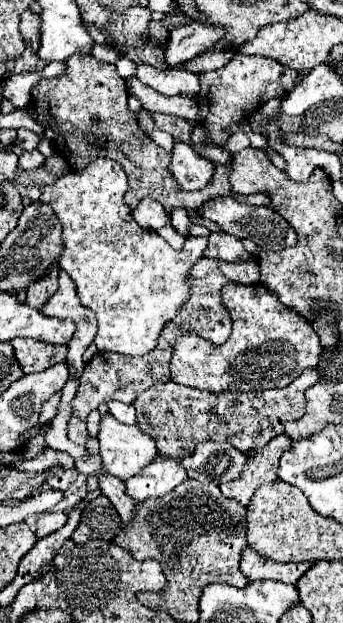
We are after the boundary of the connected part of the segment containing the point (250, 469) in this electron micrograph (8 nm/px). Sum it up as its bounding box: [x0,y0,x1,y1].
[220,434,294,506]

